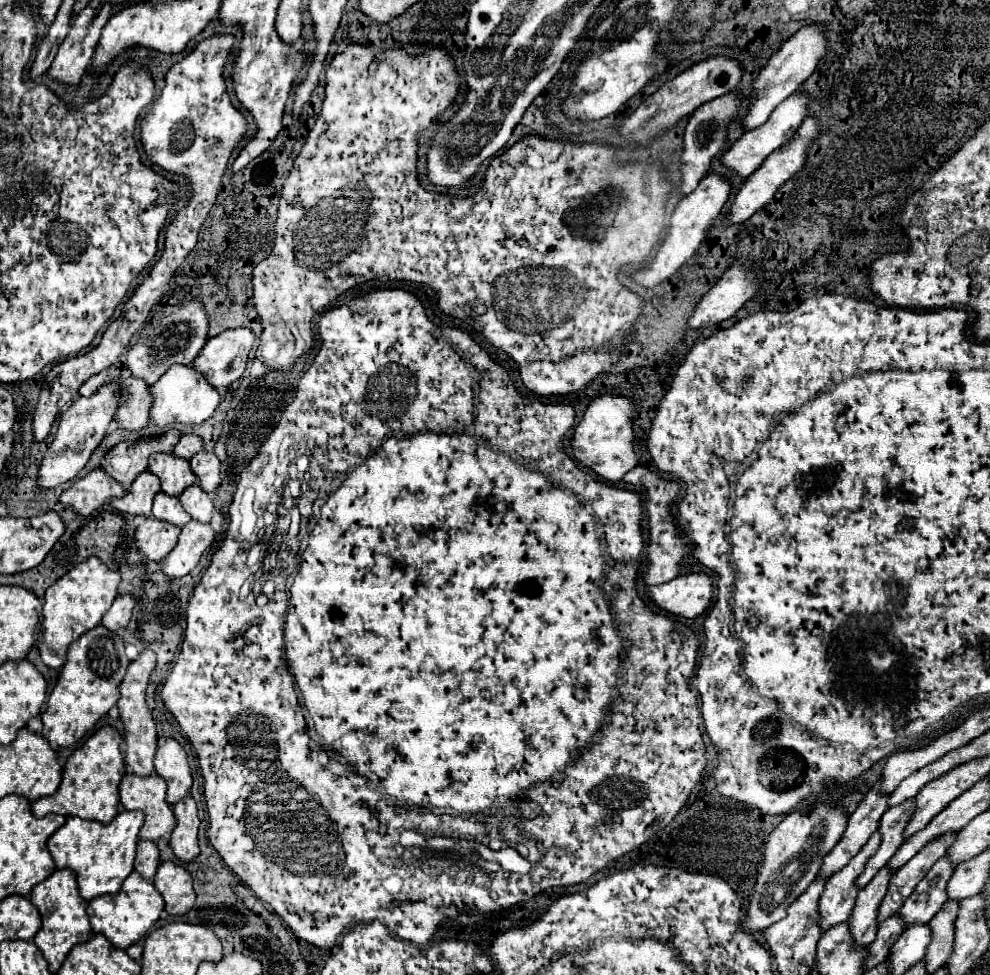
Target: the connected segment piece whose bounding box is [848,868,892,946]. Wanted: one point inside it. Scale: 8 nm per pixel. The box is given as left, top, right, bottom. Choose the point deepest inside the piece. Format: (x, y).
(862, 922)

